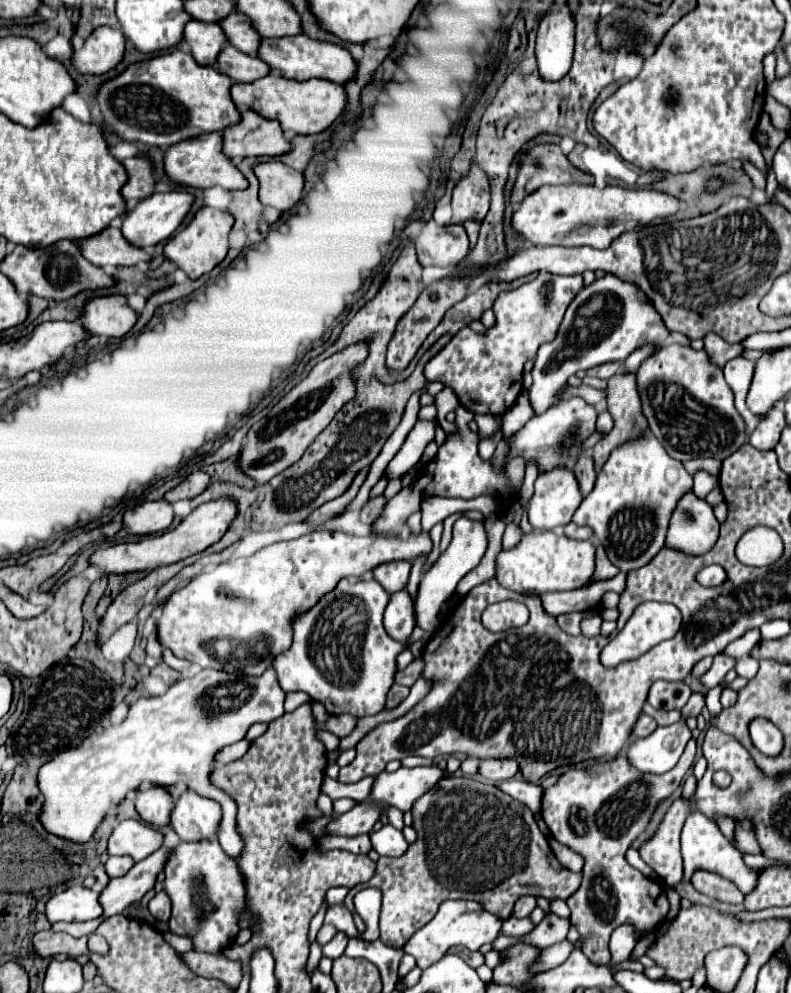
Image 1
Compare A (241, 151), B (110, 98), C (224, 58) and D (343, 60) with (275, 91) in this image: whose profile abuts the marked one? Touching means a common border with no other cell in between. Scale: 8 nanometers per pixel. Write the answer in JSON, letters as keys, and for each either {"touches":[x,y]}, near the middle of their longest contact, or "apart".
{"A":{"touches":[268,118]},"B":{"touches":[233,99]},"C":{"touches":[252,82]},"D":{"touches":[307,79]}}

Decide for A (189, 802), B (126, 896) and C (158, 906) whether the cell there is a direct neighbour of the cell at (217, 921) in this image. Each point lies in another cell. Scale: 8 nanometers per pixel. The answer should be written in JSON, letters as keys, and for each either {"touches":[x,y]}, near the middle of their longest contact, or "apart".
{"A":{"touches":[197,840]},"B":{"touches":[168,860]},"C":{"touches":[170,904]}}

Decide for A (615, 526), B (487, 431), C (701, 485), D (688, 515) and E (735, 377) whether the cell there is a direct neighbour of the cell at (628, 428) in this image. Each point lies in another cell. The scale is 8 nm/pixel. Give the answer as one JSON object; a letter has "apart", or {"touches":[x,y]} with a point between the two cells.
{"A":{"touches":[619,445]},"B":"apart","C":"apart","D":"apart","E":"apart"}

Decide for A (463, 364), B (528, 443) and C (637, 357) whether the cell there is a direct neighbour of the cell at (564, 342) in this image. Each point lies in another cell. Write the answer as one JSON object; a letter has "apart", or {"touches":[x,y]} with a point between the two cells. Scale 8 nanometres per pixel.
{"A":{"touches":[559,325]},"B":{"touches":[549,407]},"C":{"touches":[640,347]}}

